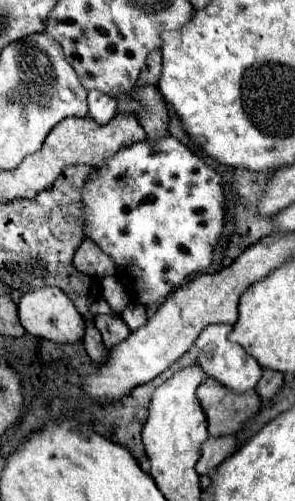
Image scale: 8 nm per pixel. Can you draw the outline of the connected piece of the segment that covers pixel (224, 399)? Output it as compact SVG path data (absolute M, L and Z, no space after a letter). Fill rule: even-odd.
M211 377L199 385L197 397L207 417L207 429L211 437L235 435L261 409L261 399L255 389L233 393Z

